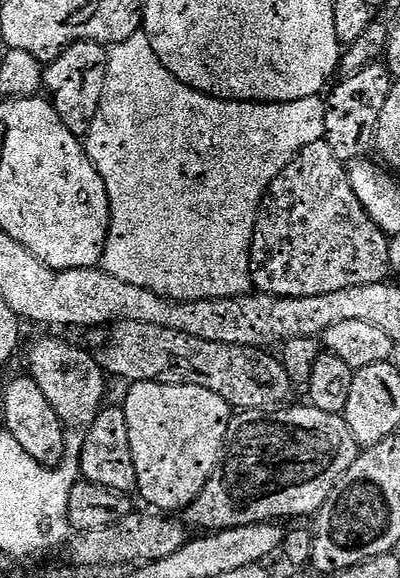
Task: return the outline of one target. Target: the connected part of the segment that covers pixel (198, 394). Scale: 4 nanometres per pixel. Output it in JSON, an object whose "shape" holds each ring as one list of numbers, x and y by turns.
{"shape":[[141,380,130,386,132,388,127,392,127,401,122,401,121,407,127,419,128,444,136,470,138,495,143,495,155,510,179,507,182,509,193,503,195,497,204,491,205,484,198,472,199,463,202,462,207,447,218,438,223,424,232,423,233,409,220,396,213,394,213,390,205,390,201,386,161,384,157,380]]}

